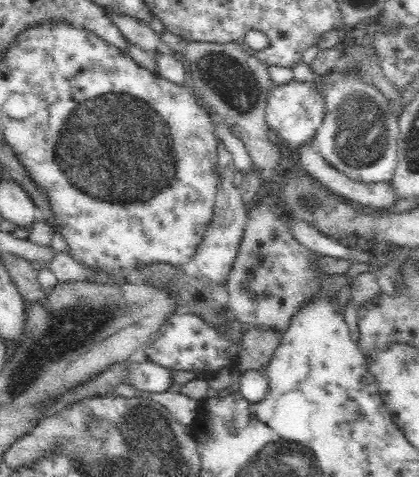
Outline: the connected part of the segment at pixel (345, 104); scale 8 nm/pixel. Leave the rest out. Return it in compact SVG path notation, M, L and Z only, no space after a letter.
M303 62L293 68L292 80L298 83L308 83L316 91L316 95L322 99L324 105L324 116L321 126L312 138L319 150L328 162L343 170L348 176L357 178L366 183L385 182L388 183L394 176L398 166L397 148L399 147L399 136L402 132L400 127L400 113L391 100L386 98L382 91L363 77L363 74L354 65L337 65L326 73L314 72L311 65Z

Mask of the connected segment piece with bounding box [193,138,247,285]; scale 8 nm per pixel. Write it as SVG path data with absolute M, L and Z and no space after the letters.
M220 138L216 140L216 156L216 170L219 174L219 185L213 217L203 236L202 244L199 244L193 263L197 265L204 276L224 285L228 272L230 272L230 266L232 266L232 262L234 262L238 252L238 246L242 240L247 214L242 204L240 189L234 186L236 170L233 165L233 158Z

